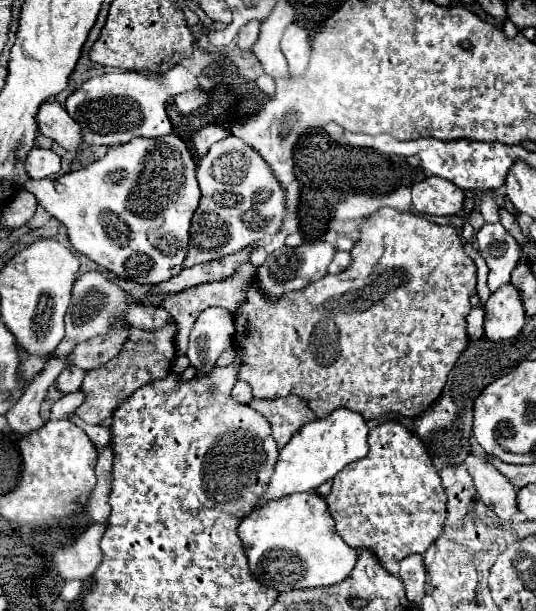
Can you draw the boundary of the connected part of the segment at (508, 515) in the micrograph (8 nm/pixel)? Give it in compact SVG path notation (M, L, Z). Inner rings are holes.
M472 457L466 459L468 471L474 477L476 491L484 505L488 505L502 521L512 521L518 513L516 507L516 493L518 489L510 485L510 481L498 473L490 463L486 463L484 457Z

